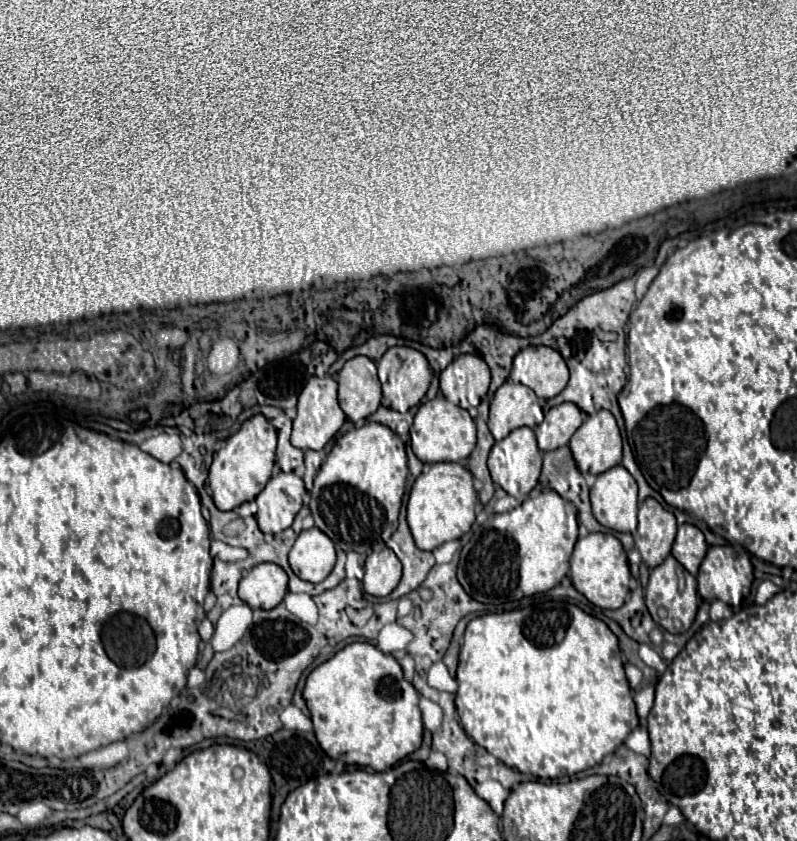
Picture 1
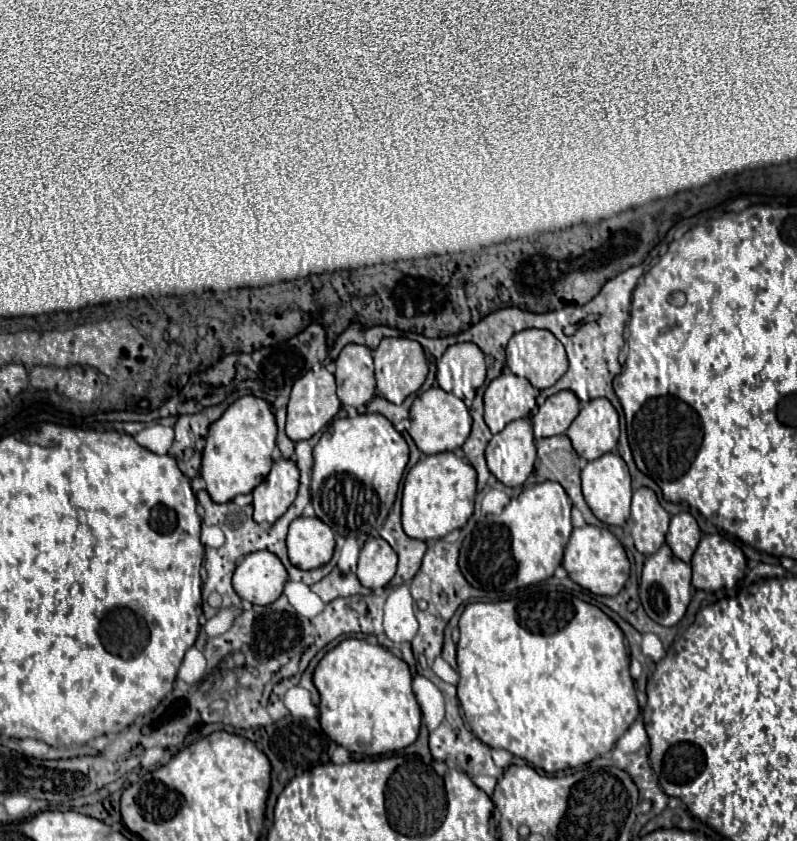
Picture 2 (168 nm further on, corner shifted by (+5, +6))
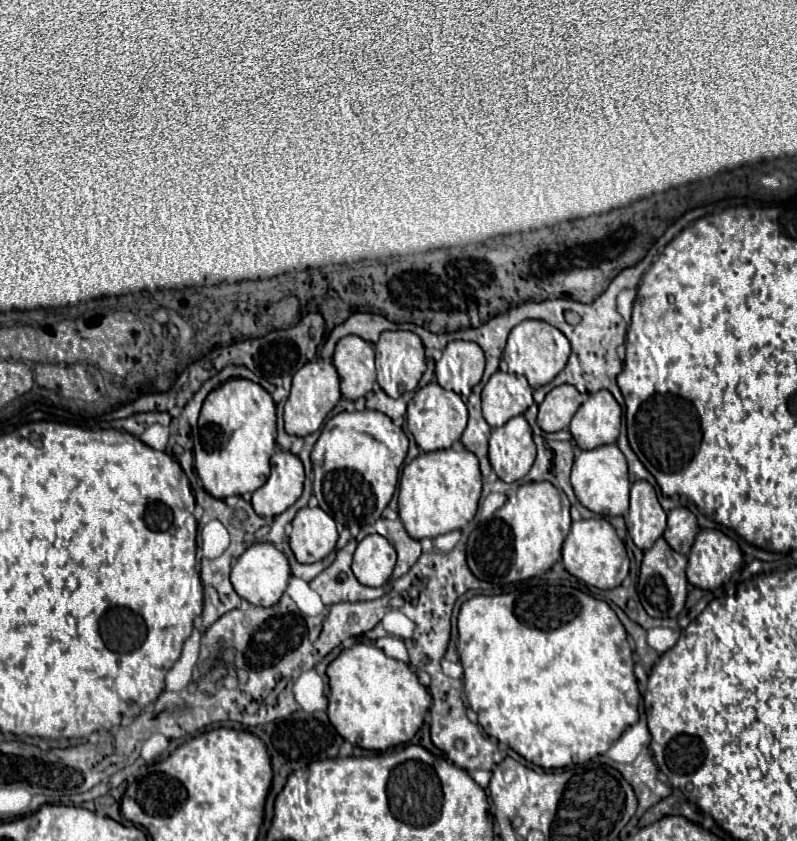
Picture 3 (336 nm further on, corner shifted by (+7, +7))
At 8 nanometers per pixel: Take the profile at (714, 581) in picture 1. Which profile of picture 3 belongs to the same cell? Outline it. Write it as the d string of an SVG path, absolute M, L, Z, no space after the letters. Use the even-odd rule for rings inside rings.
M701 529L687 565L687 579L699 589L717 589L743 563L743 553L731 537L719 529Z

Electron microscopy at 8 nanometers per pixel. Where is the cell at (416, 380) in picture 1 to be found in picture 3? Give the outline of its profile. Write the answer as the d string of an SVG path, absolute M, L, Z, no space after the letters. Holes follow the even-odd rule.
M383 331L379 341L375 343L375 363L377 363L377 383L381 389L397 399L407 391L413 391L425 373L425 353L421 339L411 331Z

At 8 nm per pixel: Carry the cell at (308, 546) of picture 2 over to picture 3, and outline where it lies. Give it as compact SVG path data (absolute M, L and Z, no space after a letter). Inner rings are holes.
M303 507L297 511L289 545L299 563L315 563L327 557L337 543L337 525L321 507Z

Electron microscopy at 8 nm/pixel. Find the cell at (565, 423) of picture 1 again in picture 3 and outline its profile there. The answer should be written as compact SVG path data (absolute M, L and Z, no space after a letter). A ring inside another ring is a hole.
M559 385L545 395L545 401L539 405L537 423L543 431L561 431L569 427L571 417L583 403L583 395L573 385Z

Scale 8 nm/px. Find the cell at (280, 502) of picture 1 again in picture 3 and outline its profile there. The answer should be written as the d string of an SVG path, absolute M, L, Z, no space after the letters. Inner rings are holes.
M277 451L271 457L269 479L253 493L253 509L261 517L277 517L291 507L303 491L303 463L291 451Z

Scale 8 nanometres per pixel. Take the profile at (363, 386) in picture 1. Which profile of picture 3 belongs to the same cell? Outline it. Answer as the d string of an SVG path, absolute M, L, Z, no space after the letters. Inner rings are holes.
M355 335L339 339L333 363L341 377L341 395L345 399L355 401L371 391L377 377L375 351L371 343Z

